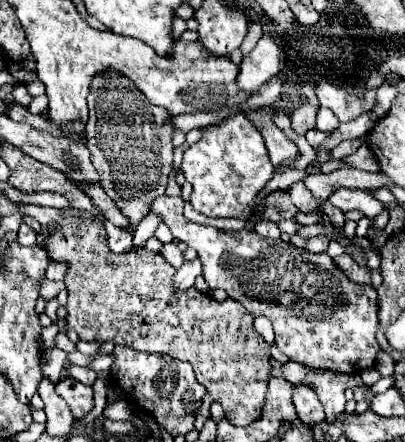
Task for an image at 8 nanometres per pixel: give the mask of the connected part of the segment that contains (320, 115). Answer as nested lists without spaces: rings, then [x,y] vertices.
[[[320,107],[316,117],[316,128],[329,136],[339,127],[340,122],[334,113],[328,109]]]

